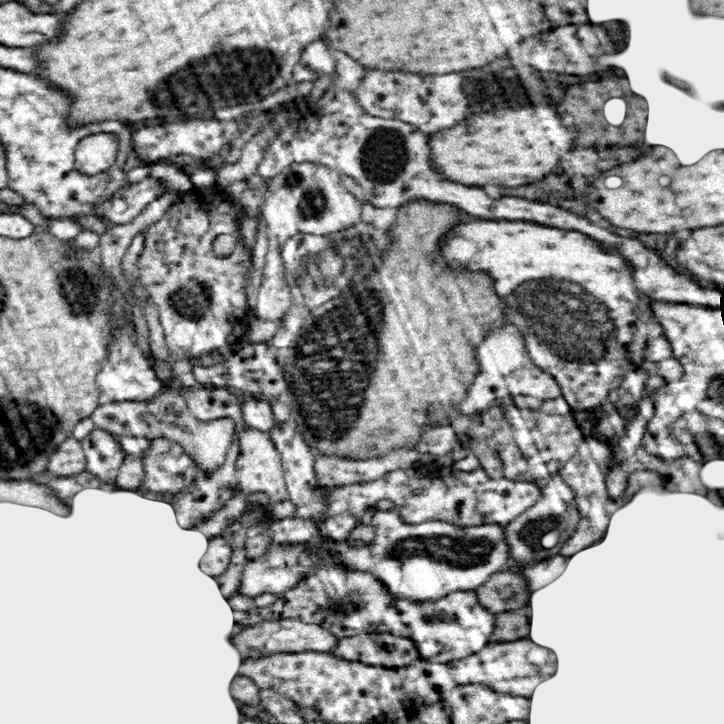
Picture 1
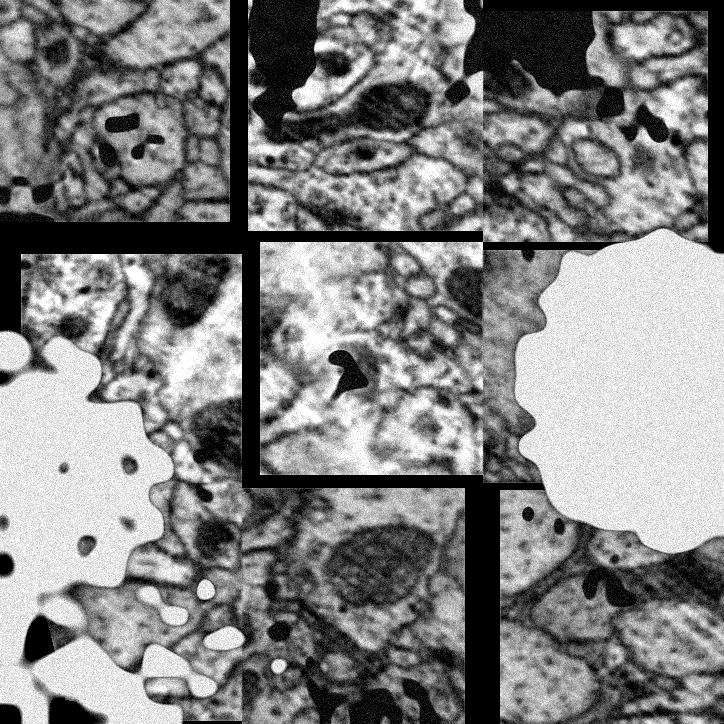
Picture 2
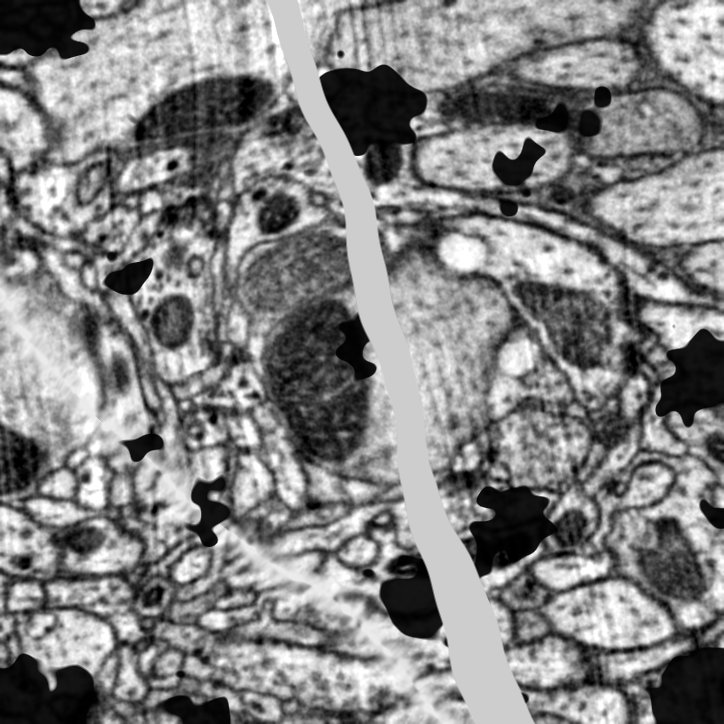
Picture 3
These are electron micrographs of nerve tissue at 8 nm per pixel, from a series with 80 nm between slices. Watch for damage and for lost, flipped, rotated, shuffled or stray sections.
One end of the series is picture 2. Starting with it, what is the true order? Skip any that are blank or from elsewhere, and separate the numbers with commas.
2, 1, 3

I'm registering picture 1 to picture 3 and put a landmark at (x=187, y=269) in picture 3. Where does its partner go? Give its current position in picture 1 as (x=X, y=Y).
(x=214, y=249)

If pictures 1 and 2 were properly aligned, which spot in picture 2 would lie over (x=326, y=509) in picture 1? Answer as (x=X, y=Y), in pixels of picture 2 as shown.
(x=404, y=12)

